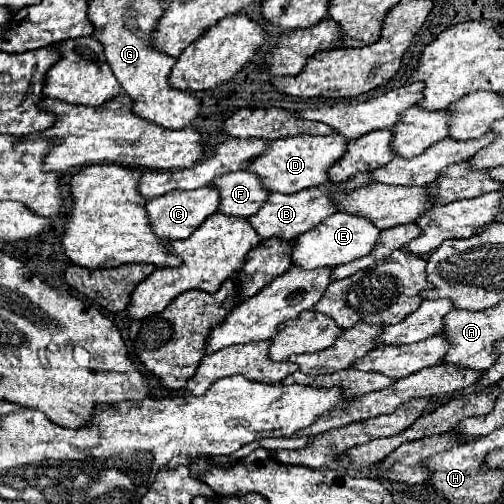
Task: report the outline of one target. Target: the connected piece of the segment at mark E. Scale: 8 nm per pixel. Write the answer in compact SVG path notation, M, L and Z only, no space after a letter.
M337 212L295 240L295 244L291 248L291 264L295 268L315 270L315 268L339 266L339 264L353 262L357 258L367 256L373 250L375 242L379 240L379 234L381 234L381 230L375 228L369 220L365 220L361 216Z

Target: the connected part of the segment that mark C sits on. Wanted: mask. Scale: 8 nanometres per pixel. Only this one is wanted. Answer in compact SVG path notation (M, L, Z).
M197 188L197 190L173 190L169 194L165 194L163 198L153 198L145 204L145 210L149 212L149 224L153 226L155 234L159 234L161 240L173 242L173 240L183 240L189 238L193 234L193 230L217 210L217 190L213 188Z

